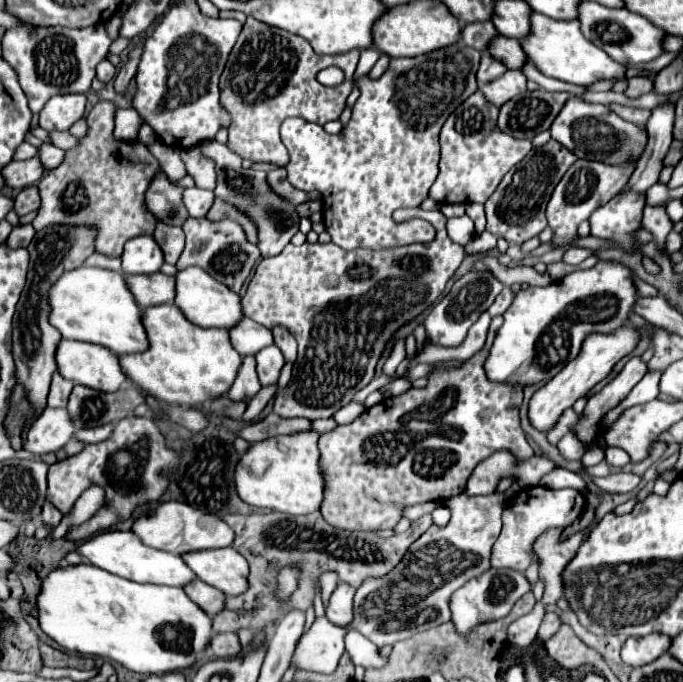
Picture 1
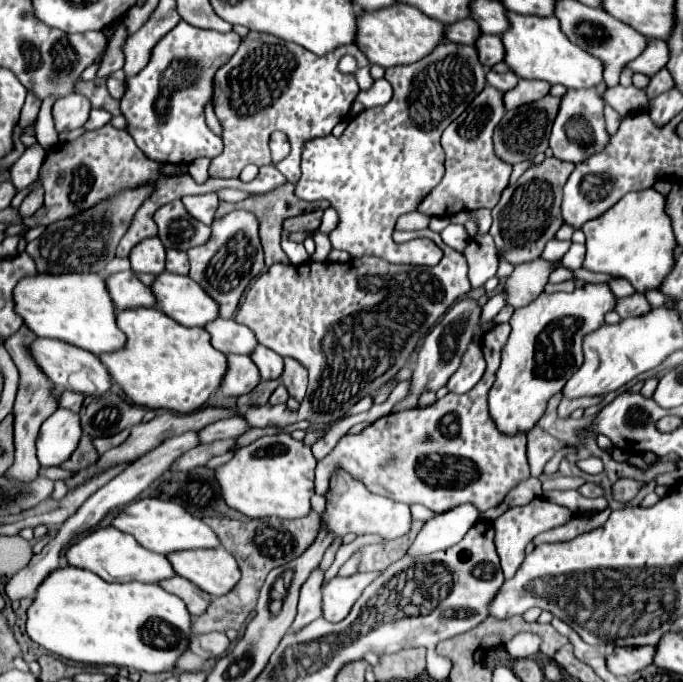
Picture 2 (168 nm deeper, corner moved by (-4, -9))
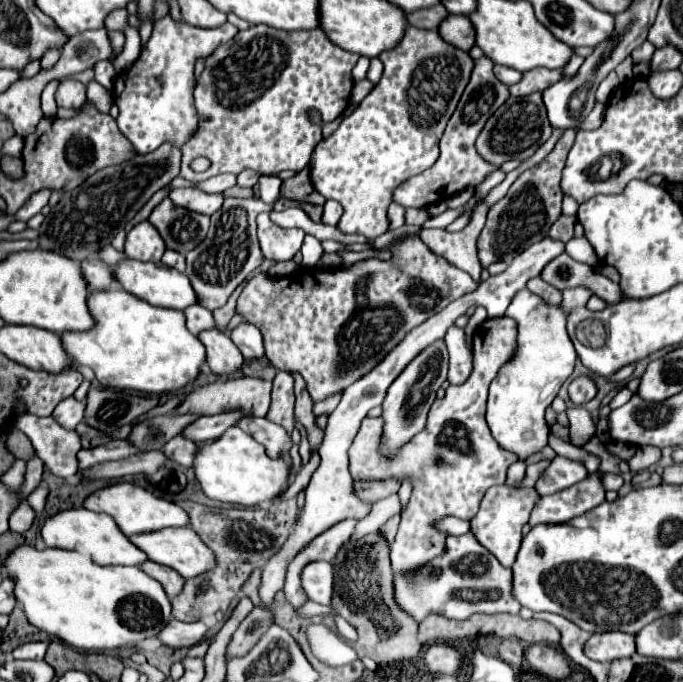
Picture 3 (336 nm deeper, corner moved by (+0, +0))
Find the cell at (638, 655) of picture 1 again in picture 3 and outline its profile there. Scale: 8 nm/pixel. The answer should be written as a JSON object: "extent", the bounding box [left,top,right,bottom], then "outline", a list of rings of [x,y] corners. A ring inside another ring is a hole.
{"extent":[583,632,635,662],"outline":[[[601,632],[591,634],[583,648],[585,656],[597,662],[611,662],[635,654],[635,638],[623,632]]]}

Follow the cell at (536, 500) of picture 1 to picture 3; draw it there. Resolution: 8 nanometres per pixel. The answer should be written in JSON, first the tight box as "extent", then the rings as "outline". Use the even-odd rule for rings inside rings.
{"extent":[471,486,539,568],"outline":[[[493,486],[487,490],[485,498],[481,500],[479,514],[471,520],[471,534],[477,542],[487,548],[503,566],[511,568],[515,562],[515,554],[521,542],[521,528],[529,522],[531,510],[539,496],[535,496],[533,488],[511,488],[511,486]]]}

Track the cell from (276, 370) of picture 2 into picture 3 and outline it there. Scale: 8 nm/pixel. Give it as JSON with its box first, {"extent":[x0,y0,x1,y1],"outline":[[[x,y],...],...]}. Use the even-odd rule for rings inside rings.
{"extent":[229,322,265,360],"outline":[[[241,322],[237,328],[231,330],[229,336],[235,342],[235,346],[241,350],[245,360],[253,360],[253,358],[265,356],[263,336],[259,334],[259,328],[253,326],[251,322]]]}

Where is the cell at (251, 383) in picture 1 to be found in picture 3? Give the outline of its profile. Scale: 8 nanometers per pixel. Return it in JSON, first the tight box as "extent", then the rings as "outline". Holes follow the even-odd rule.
{"extent":[197,328,245,374],"outline":[[[217,328],[205,330],[197,338],[203,342],[203,346],[207,350],[205,362],[211,368],[211,372],[229,374],[243,366],[243,362],[245,362],[243,354],[239,354],[239,348],[221,330],[217,330]]]}

